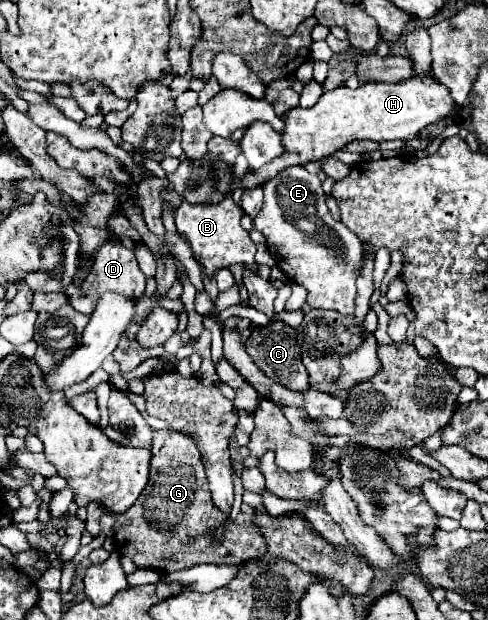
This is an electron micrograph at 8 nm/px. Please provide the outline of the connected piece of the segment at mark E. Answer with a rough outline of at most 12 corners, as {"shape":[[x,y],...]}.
{"shape":[[303,165],[255,227],[311,309],[353,313],[363,243]]}

